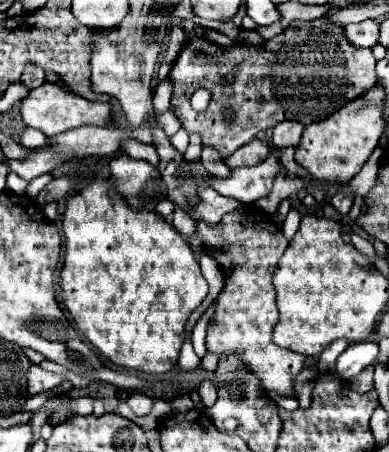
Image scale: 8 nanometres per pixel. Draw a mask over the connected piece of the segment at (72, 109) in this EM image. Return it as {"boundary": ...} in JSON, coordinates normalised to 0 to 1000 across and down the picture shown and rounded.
{"boundary":[[[116,179],[105,192],[80,197],[75,215],[54,223],[54,254],[69,281],[100,285],[105,294],[116,294],[121,303],[141,303],[152,294],[167,294],[177,285],[208,281],[208,277],[254,277],[254,281],[275,281],[285,259],[290,259],[290,237],[285,228],[265,228],[265,223],[229,223],[219,215],[203,215],[193,206],[167,201],[162,192]]]}

